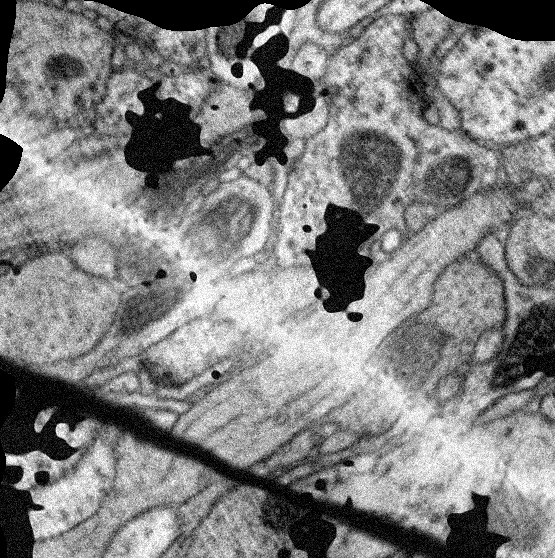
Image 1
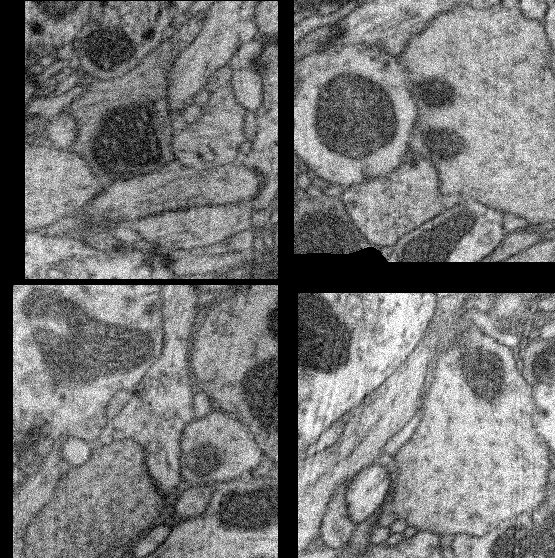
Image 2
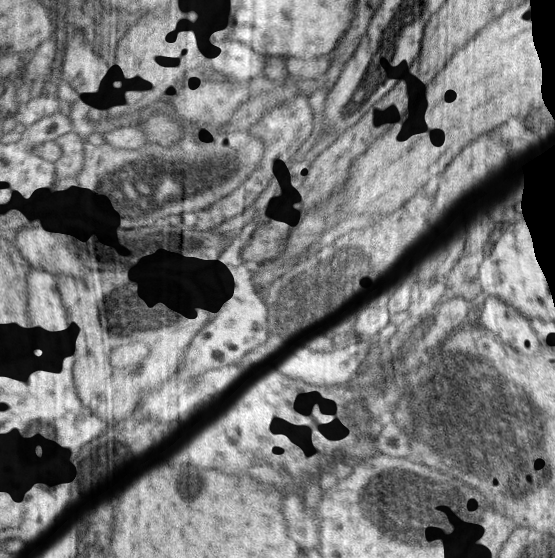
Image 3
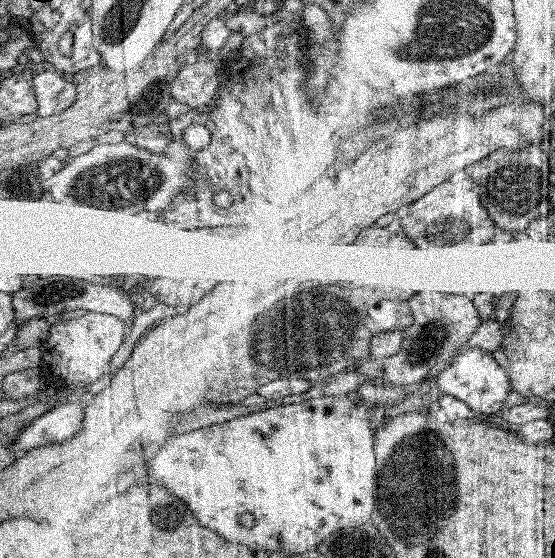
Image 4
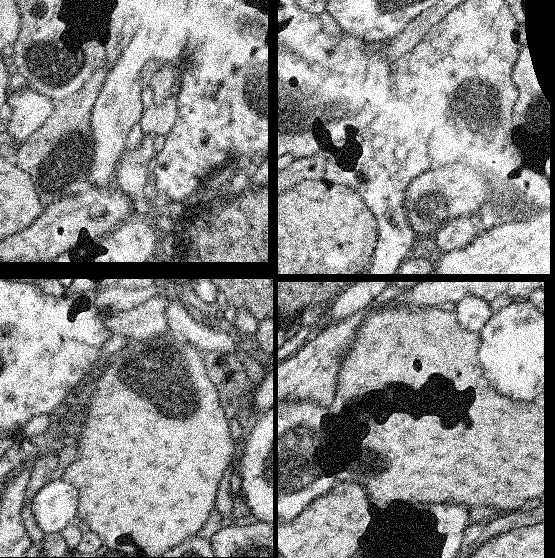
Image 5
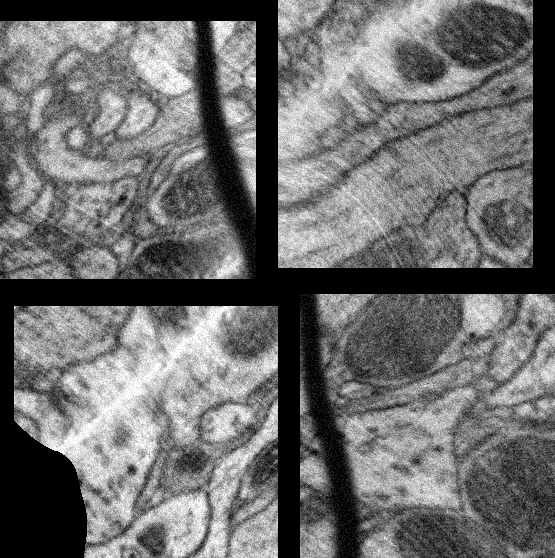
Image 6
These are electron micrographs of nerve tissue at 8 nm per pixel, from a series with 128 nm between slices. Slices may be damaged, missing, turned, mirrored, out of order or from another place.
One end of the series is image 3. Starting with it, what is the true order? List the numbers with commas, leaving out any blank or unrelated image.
3, 6, 4, 1, 2, 5

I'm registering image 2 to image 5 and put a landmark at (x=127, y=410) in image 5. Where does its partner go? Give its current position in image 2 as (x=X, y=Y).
(x=434, y=378)

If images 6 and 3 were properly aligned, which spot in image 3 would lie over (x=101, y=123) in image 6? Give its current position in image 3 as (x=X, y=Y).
(x=16, y=110)

